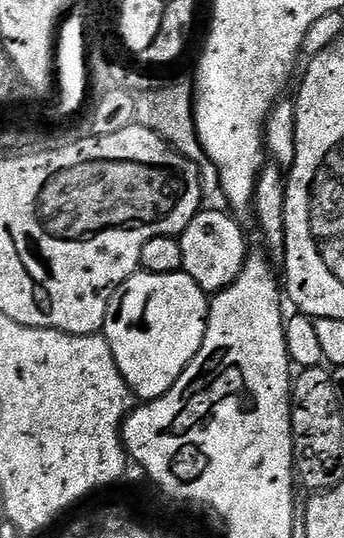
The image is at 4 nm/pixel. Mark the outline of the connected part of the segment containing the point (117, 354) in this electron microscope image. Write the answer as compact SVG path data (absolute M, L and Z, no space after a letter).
M139 270L114 289L104 335L120 374L139 401L149 402L172 390L204 342L207 311L207 293L184 271L152 274Z

